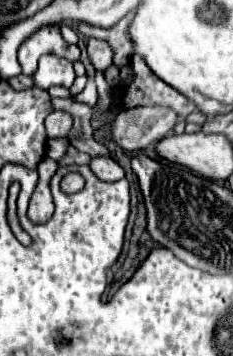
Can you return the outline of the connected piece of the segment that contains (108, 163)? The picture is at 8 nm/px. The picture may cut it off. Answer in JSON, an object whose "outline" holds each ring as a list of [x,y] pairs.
{"outline":[[[105,156],[93,158],[91,160],[91,170],[97,174],[97,178],[101,178],[105,182],[117,182],[125,176],[123,168],[113,158],[105,158]]]}

